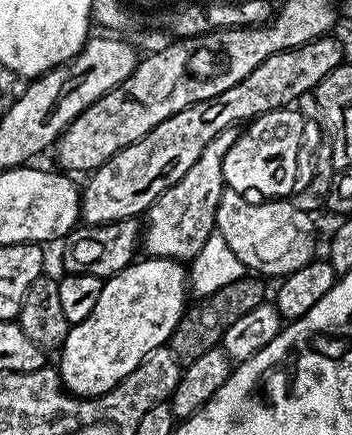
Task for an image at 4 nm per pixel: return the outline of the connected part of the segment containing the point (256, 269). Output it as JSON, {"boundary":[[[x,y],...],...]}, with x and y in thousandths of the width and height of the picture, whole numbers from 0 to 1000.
{"boundary":[[[645,437],[622,455],[616,476],[616,522],[611,531],[634,543],[634,554],[656,570],[679,602],[710,628],[739,630],[744,637],[787,634],[807,639],[824,634],[849,611],[872,611],[878,598],[892,595],[889,579],[889,506],[881,490],[861,483],[838,483],[838,474],[810,455],[753,455],[741,469],[716,469],[716,457],[699,455],[688,444]]]}

